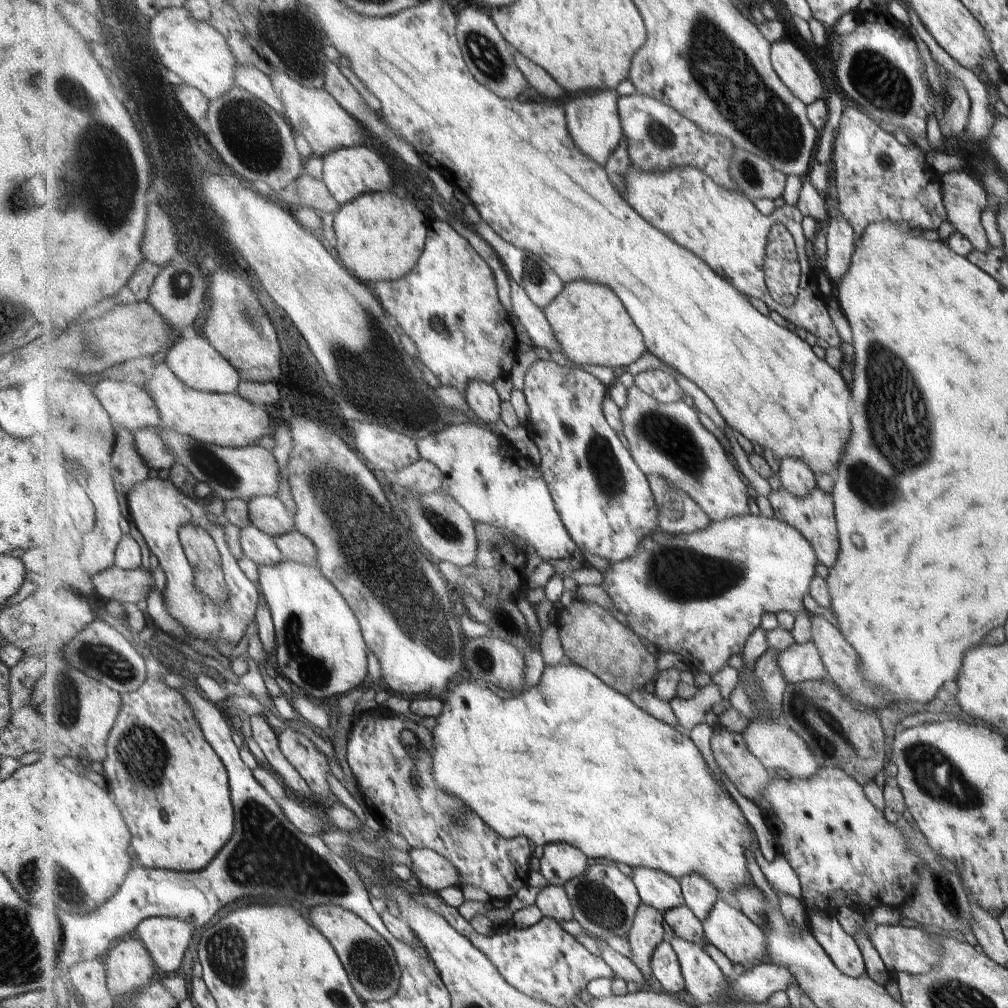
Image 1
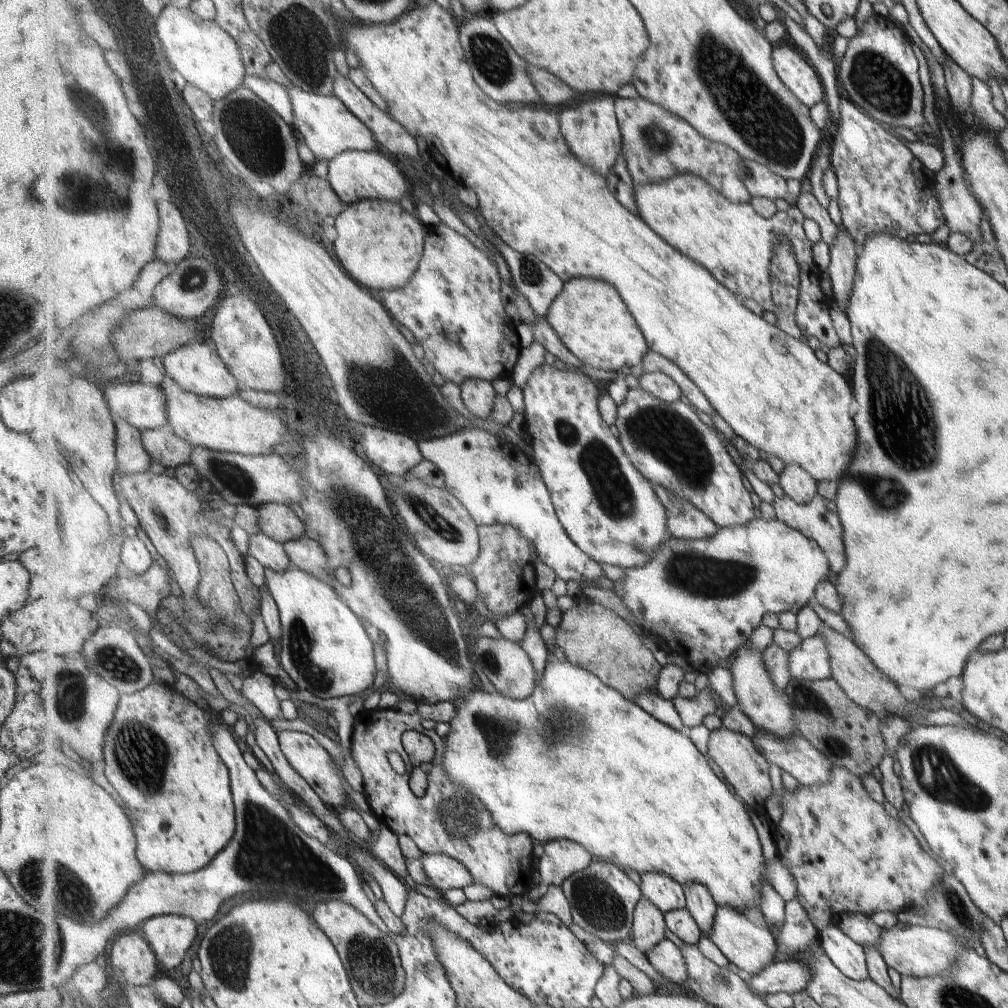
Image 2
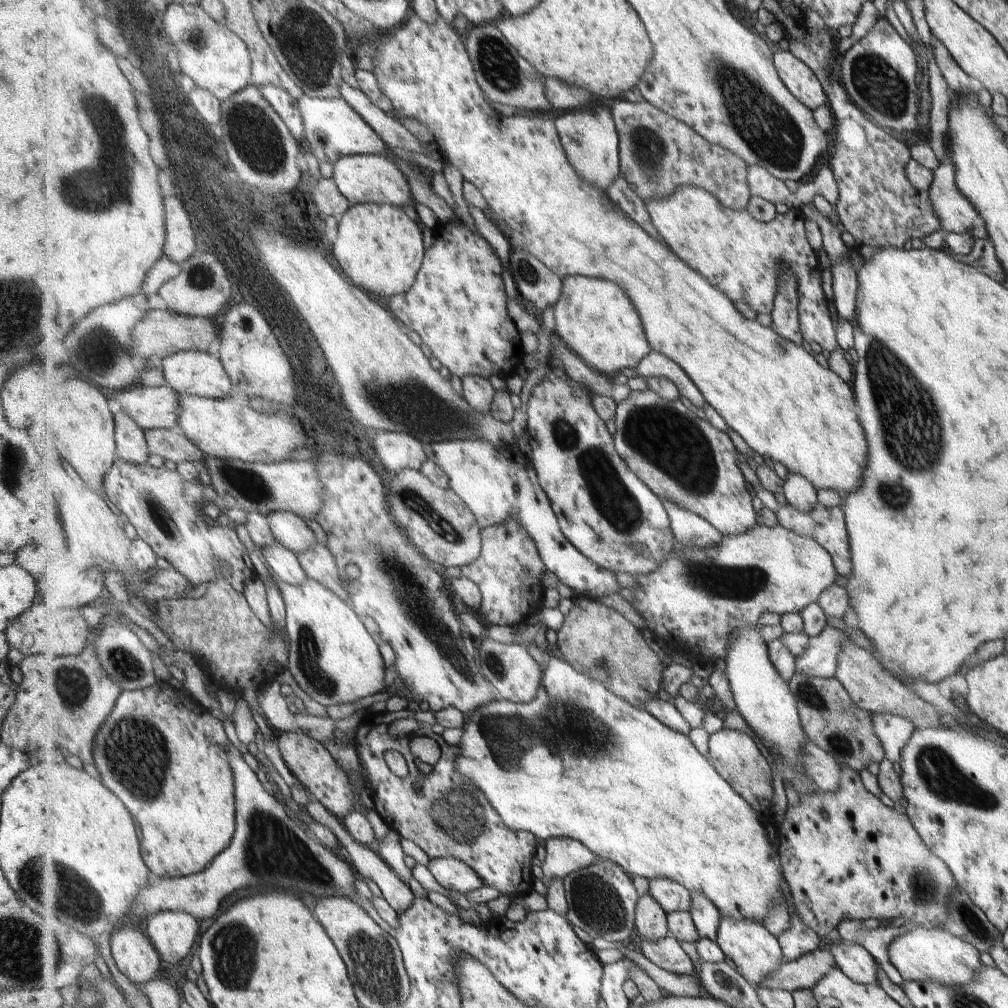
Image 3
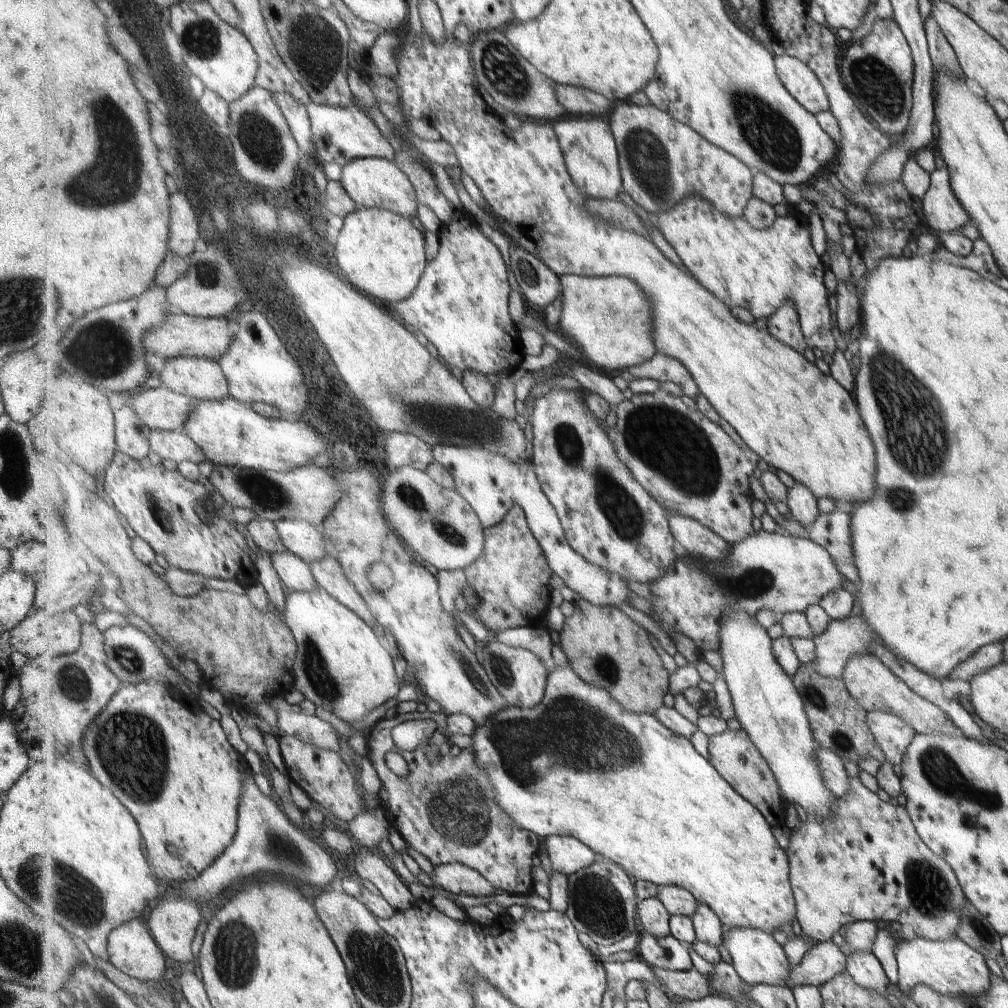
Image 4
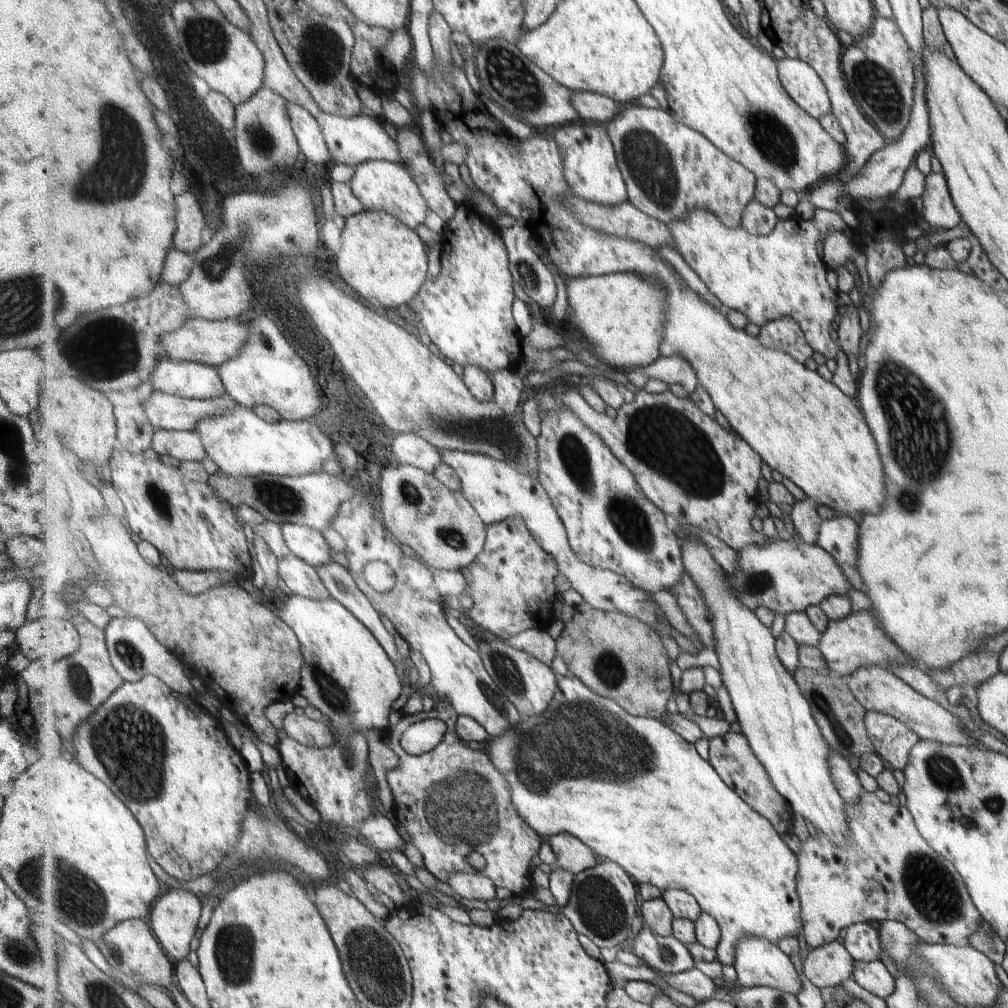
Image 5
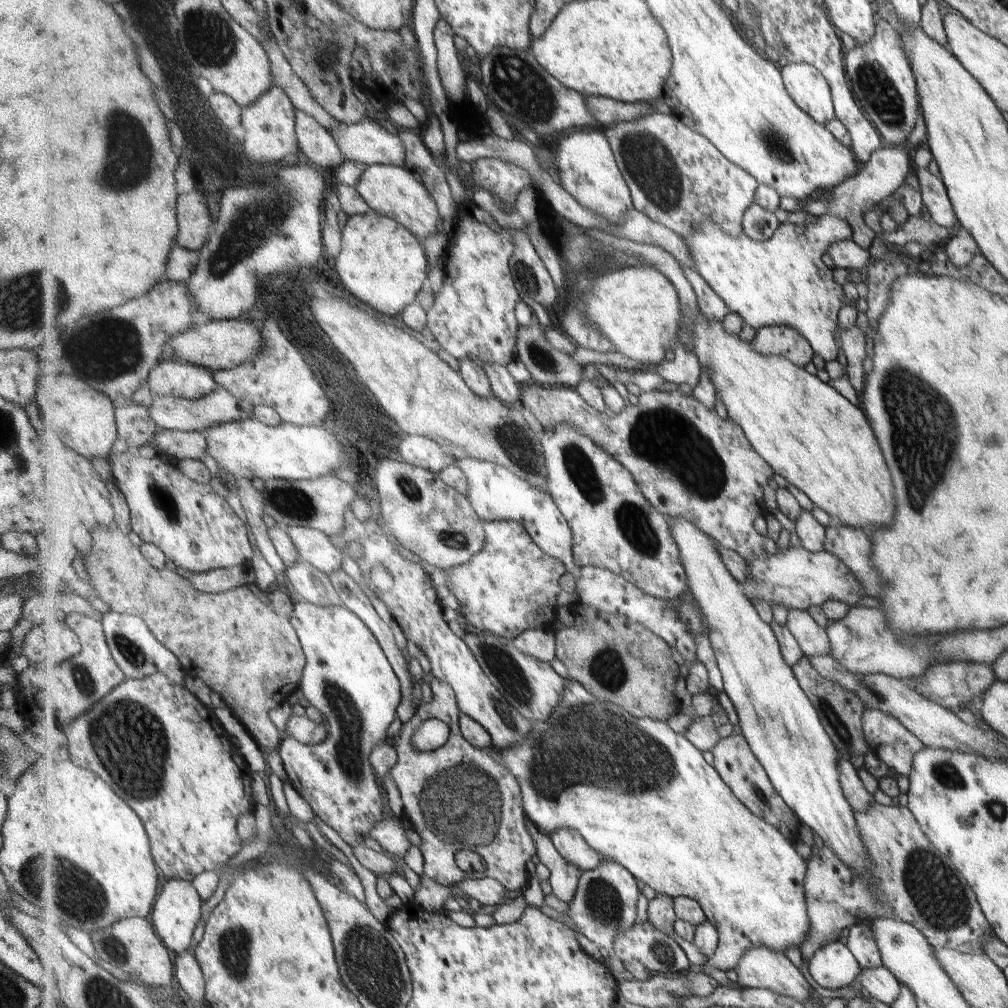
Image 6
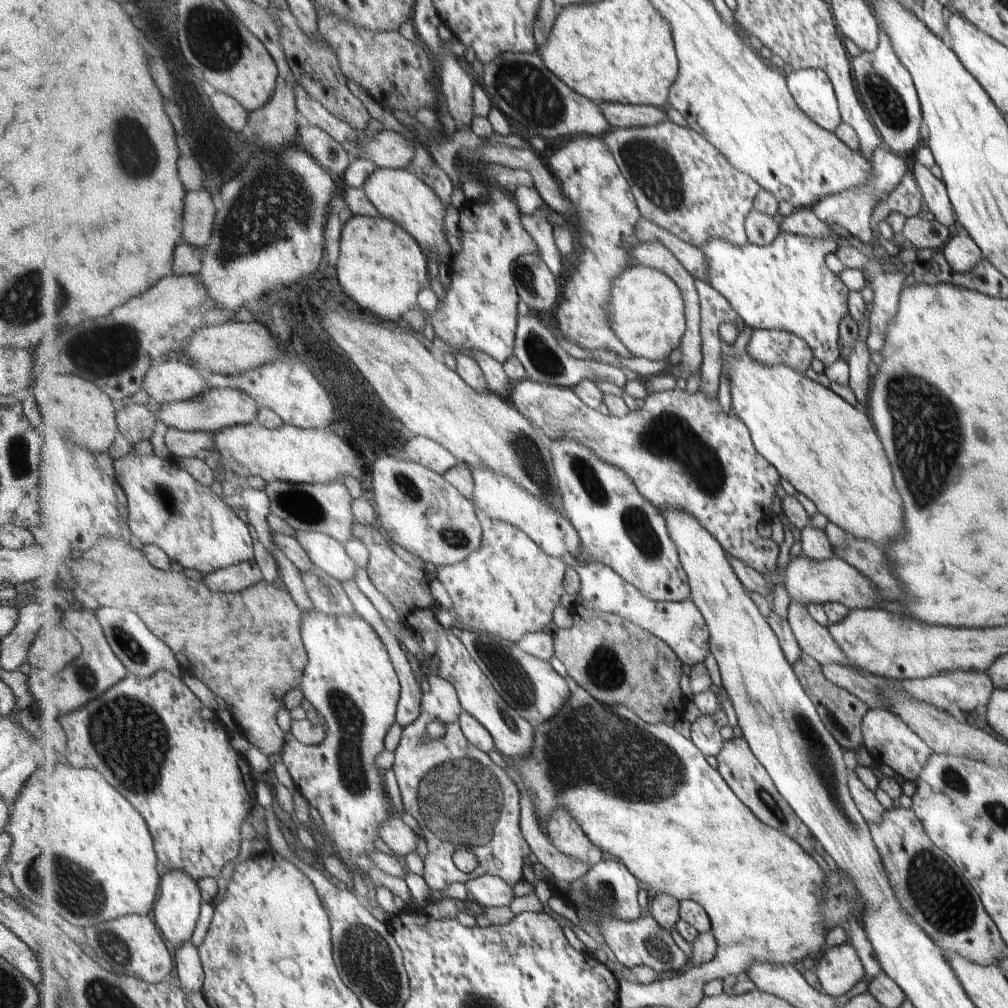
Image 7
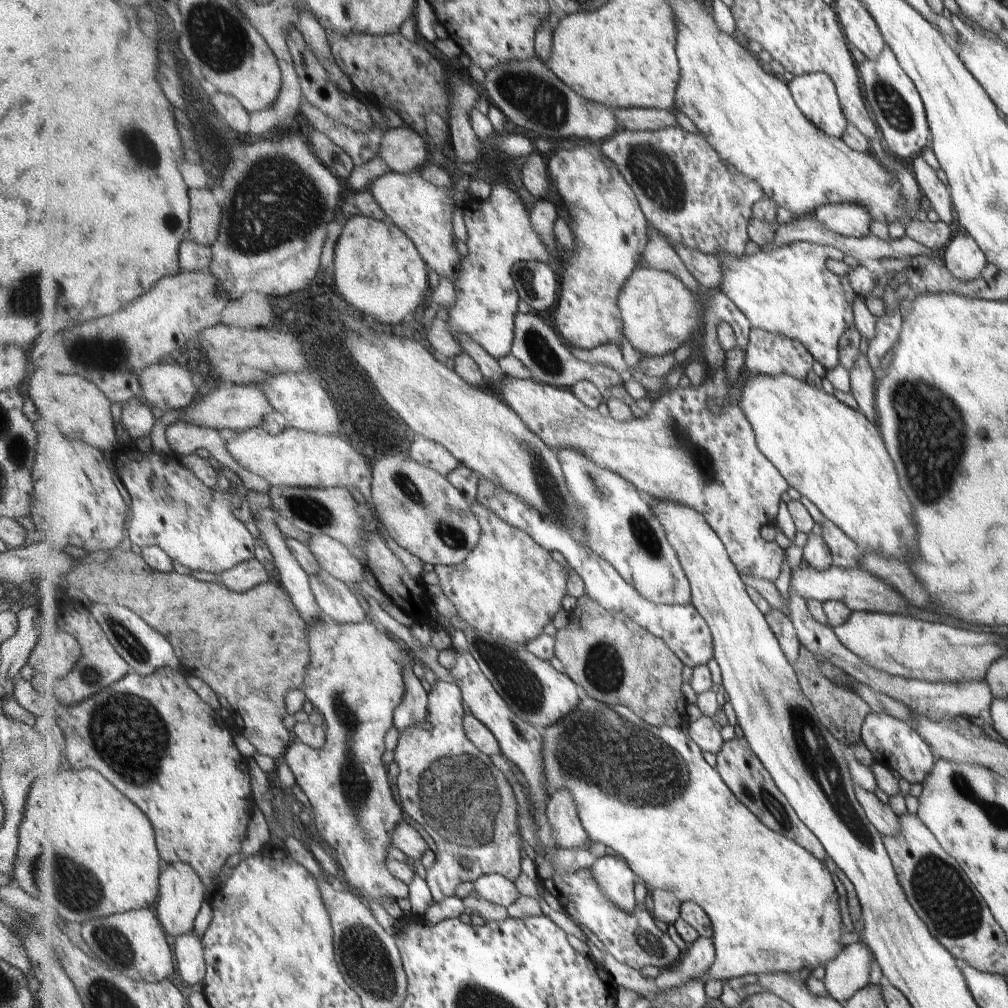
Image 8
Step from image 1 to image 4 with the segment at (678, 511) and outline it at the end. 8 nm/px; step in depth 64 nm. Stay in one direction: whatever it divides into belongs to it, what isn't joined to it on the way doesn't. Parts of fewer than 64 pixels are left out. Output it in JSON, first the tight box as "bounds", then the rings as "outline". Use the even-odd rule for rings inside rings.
{"bounds":[670,512,730,561],"outline":[[[671,512],[670,528],[675,539],[691,554],[717,561],[729,554],[730,544],[699,520]]]}

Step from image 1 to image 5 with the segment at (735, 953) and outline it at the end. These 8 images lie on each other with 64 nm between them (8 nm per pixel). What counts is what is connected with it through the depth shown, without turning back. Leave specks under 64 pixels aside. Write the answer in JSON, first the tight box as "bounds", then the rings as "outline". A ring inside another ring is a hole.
{"bounds":[734,935,803,995],"outline":[[[748,935],[742,939],[735,948],[736,962],[734,968],[738,973],[738,985],[742,987],[772,987],[797,995],[802,991],[803,978],[799,974],[790,956],[787,956],[776,943],[767,938]]]}

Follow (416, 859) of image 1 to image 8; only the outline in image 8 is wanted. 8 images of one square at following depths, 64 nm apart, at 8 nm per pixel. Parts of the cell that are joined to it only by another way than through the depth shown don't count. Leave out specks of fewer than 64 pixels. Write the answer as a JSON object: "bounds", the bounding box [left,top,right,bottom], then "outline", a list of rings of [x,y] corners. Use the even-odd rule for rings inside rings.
{"bounds":[474,873,521,908],"outline":[[[498,873],[482,875],[474,882],[474,888],[480,898],[506,908],[515,904],[521,896],[511,880]]]}

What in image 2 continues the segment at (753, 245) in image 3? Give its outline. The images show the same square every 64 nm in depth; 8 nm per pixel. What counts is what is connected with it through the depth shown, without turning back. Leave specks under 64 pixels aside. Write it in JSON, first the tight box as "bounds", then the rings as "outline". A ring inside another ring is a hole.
{"bounds":[635,174,841,348],"outline":[[[695,174],[678,175],[657,183],[637,183],[635,199],[642,220],[649,224],[681,253],[691,256],[707,268],[726,288],[741,300],[754,299],[763,309],[774,313],[777,306],[772,297],[770,265],[774,248],[783,235],[795,242],[795,255],[802,273],[800,302],[796,313],[798,326],[805,337],[813,336],[827,348],[839,347],[841,340],[833,328],[829,314],[829,299],[821,290],[817,262],[813,262],[814,250],[805,236],[805,216],[797,204],[785,212],[777,212],[773,218],[761,217],[750,202],[731,201],[709,181]]]}

